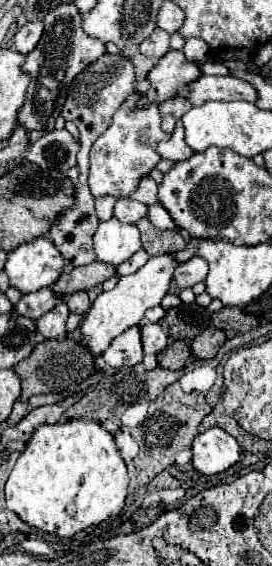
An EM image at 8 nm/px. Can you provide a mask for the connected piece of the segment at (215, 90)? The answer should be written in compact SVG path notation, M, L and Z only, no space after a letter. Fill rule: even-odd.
M201 74L195 82L189 84L189 92L185 96L193 106L201 106L211 100L247 100L255 102L255 88L239 80L235 76L205 76Z

